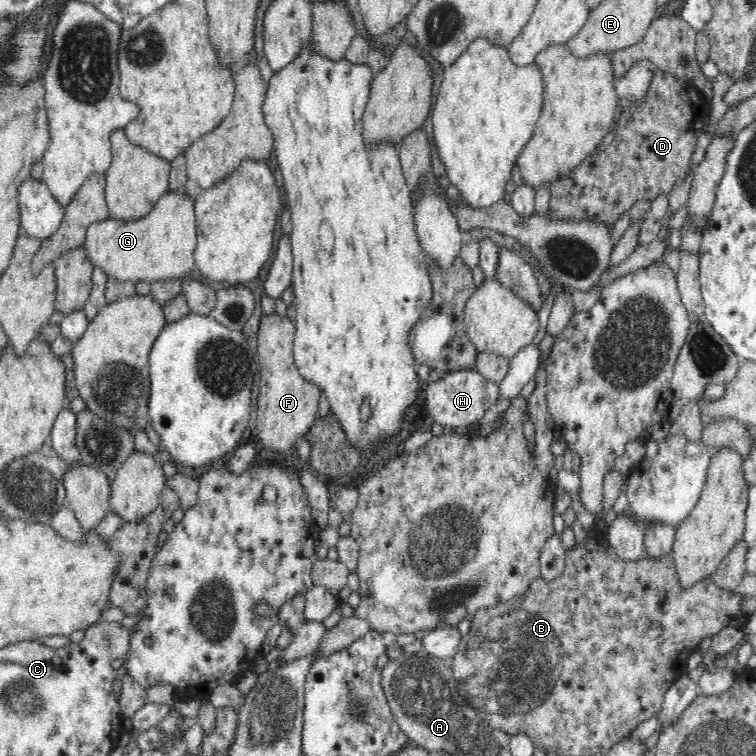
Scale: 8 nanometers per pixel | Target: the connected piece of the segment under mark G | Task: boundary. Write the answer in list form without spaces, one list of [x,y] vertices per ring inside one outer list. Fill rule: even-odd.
[[[164,191],[151,210],[142,218],[116,219],[109,217],[92,222],[88,227],[85,248],[92,267],[100,268],[108,278],[120,282],[153,283],[183,279],[194,272],[194,250],[197,246],[195,201],[188,193]]]

